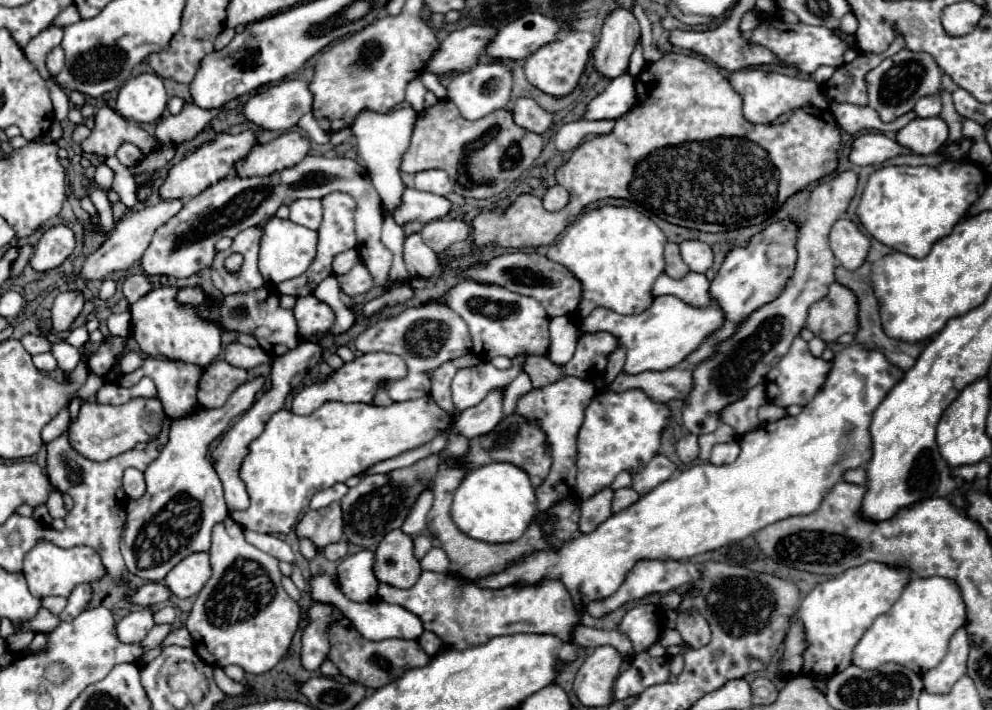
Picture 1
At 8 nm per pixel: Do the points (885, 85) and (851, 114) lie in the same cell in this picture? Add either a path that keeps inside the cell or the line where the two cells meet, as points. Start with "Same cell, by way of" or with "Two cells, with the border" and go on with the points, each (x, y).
Two cells, with the border (868, 105), (879, 114), (881, 121), (885, 123), (890, 123), (902, 117), (905, 113), (914, 110)

